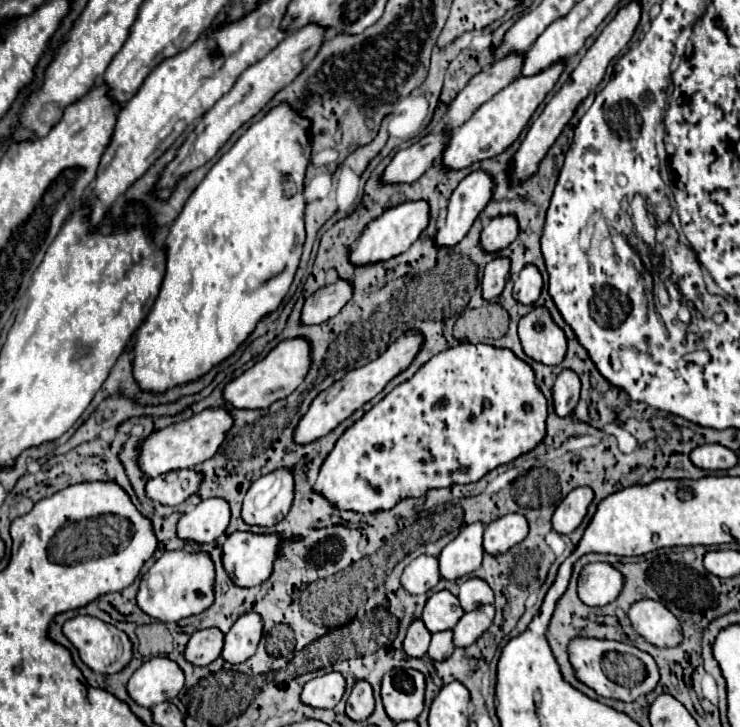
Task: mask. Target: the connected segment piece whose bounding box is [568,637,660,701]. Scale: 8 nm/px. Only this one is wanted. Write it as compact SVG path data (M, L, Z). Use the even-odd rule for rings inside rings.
M580 637L580 639L574 639L574 641L570 643L568 655L570 655L570 663L572 663L574 669L576 669L578 679L580 679L582 683L586 683L588 687L592 687L592 689L594 689L598 695L602 695L602 697L610 697L610 699L618 699L618 701L636 701L638 697L642 697L642 695L654 691L656 685L658 685L658 681L660 681L660 671L658 671L656 661L654 661L646 651L640 651L640 649L636 649L634 645L626 645L626 643L618 643L618 641L608 641L608 639L584 639L584 637ZM608 651L632 653L632 655L640 657L640 659L644 661L644 665L648 667L648 677L644 679L644 683L638 685L638 687L634 687L634 689L626 689L626 687L622 687L622 685L612 683L612 681L604 675L602 665L600 665L600 663L602 663L602 655L608 653Z

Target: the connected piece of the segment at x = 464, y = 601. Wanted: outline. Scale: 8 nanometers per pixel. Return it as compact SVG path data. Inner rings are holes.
M470 577L460 585L460 593L458 593L460 605L464 611L472 611L480 605L488 605L494 603L494 593L488 587L488 583L484 579L478 577Z

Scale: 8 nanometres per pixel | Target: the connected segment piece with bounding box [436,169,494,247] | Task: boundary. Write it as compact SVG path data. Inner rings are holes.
M472 171L466 175L460 185L454 189L448 203L448 219L444 227L436 233L436 245L452 247L464 239L474 219L482 213L482 209L492 199L494 181L488 171Z

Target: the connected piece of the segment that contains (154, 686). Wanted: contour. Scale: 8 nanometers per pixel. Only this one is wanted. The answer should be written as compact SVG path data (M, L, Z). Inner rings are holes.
M152 657L128 681L130 697L142 707L172 701L184 687L184 671L168 657Z

